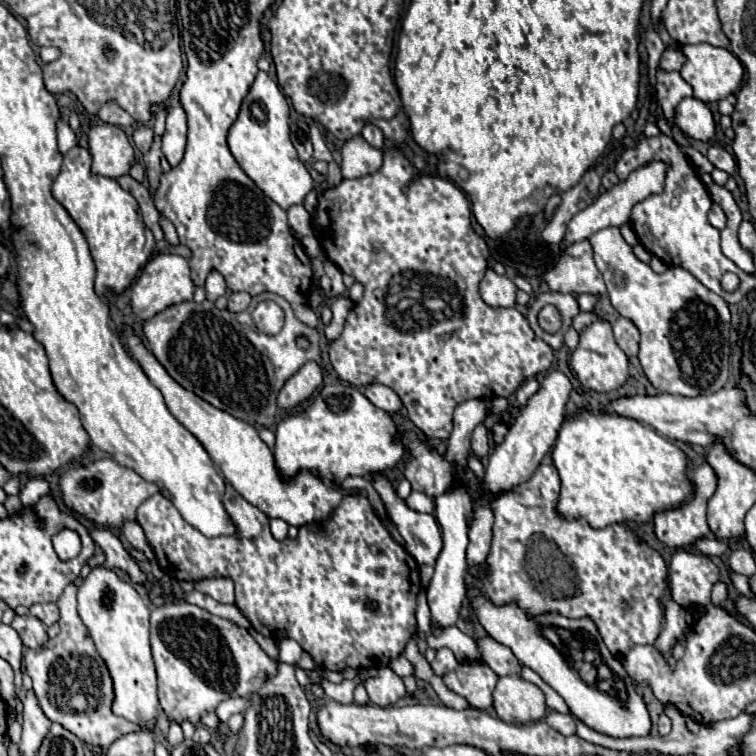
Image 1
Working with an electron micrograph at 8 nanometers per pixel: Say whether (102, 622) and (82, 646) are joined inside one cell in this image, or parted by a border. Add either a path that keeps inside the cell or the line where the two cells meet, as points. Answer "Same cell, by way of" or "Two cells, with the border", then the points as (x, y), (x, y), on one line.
Two cells, with the border (77, 588), (78, 614), (84, 626), (86, 626), (91, 639), (94, 641), (100, 656), (106, 661), (106, 666), (113, 680), (114, 691)

